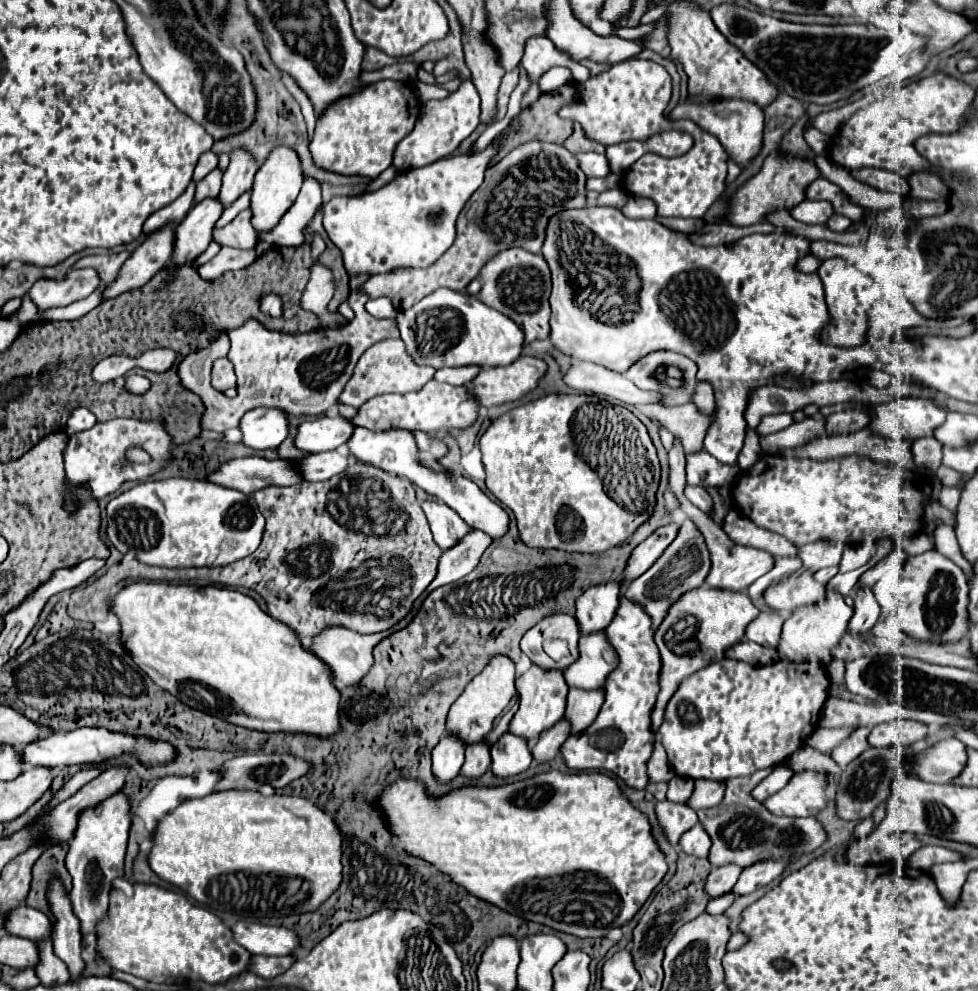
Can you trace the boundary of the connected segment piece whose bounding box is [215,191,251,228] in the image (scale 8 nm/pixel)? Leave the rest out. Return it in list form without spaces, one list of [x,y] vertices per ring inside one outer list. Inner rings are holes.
[[[248,191],[245,195],[243,195],[243,197],[241,197],[241,199],[237,199],[229,207],[227,207],[222,216],[216,222],[215,228],[224,227],[227,223],[230,223],[238,215],[238,213],[249,208],[250,196],[251,192]]]

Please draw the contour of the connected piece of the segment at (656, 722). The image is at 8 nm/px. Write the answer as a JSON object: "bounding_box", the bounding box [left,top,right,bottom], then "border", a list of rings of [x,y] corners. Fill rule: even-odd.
{"bounding_box":[653,587,759,733],"border":[[[699,587],[685,593],[667,613],[665,621],[655,633],[655,643],[661,653],[661,693],[653,709],[653,733],[661,727],[665,705],[677,691],[677,685],[705,665],[725,659],[725,651],[745,639],[749,621],[757,617],[759,609],[751,603],[747,593],[721,591],[711,587]]]}

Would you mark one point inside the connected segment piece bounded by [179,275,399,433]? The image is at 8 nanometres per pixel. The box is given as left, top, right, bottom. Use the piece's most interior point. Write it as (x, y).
(304, 374)

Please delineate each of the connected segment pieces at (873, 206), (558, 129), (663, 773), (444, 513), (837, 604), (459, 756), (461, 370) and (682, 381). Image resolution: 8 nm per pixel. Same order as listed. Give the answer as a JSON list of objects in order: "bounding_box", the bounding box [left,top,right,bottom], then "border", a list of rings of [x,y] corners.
[{"bounding_box":[815,155,903,211],"border":[[[817,155],[815,163],[821,169],[821,175],[825,179],[829,179],[837,187],[841,187],[851,197],[851,203],[855,203],[855,205],[859,205],[863,209],[883,211],[883,209],[893,209],[893,207],[901,207],[903,205],[903,197],[899,197],[895,193],[889,193],[889,191],[873,189],[871,185],[853,179],[847,169],[837,167],[825,155]]]},{"bounding_box":[495,85,577,163],"border":[[[563,85],[553,93],[543,93],[535,105],[521,113],[521,129],[515,135],[509,135],[509,139],[505,139],[505,145],[499,151],[495,163],[509,151],[513,151],[517,145],[533,139],[563,143],[571,135],[573,123],[563,121],[557,111],[561,105],[571,101],[577,101],[577,89],[573,85]]]},{"bounding_box":[647,741,675,783],"border":[[[657,741],[653,755],[647,763],[647,773],[649,773],[649,783],[659,783],[659,781],[669,781],[675,777],[669,761],[667,761],[667,753],[661,745],[661,741]]]},{"bounding_box":[423,501,471,551],"border":[[[423,501],[423,511],[429,519],[435,543],[445,551],[453,547],[471,527],[443,501]]]},{"bounding_box":[779,589,853,665],"border":[[[825,589],[825,601],[821,605],[807,605],[797,609],[793,617],[789,617],[783,625],[781,643],[779,643],[779,657],[783,661],[817,661],[821,665],[831,663],[831,649],[839,643],[843,633],[847,631],[849,619],[853,617],[853,609],[845,605],[843,597],[839,593],[833,593],[833,589]]]},{"bounding_box":[431,735,465,781],"border":[[[445,735],[431,751],[435,777],[439,781],[451,781],[463,765],[463,753],[465,753],[465,741],[461,741],[455,735]]]},{"bounding_box":[435,367,479,385],"border":[[[457,367],[457,369],[439,369],[435,371],[435,379],[441,383],[451,383],[451,385],[467,385],[471,383],[479,373],[479,367]]]},{"bounding_box":[625,351,697,407],"border":[[[657,351],[657,353],[649,353],[643,359],[639,359],[625,373],[625,377],[629,377],[629,381],[633,381],[639,389],[661,393],[661,397],[665,397],[665,401],[661,401],[659,405],[675,407],[675,405],[691,403],[693,393],[695,393],[695,385],[697,385],[695,373],[697,373],[697,365],[691,359],[687,359],[685,355],[671,353],[671,351]]]}]

